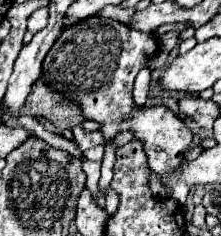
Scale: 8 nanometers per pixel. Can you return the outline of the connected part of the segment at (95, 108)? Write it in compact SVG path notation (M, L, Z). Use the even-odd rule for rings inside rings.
M92 17L62 31L44 59L42 79L54 91L60 91L64 97L76 101L84 117L98 121L106 139L116 137L124 129L132 129L136 139L144 143L148 167L158 175L166 175L182 163L182 157L192 141L192 131L166 107L134 109L134 79L142 67L148 67L148 61L156 55L156 51L158 41L152 33L134 31L116 19Z

